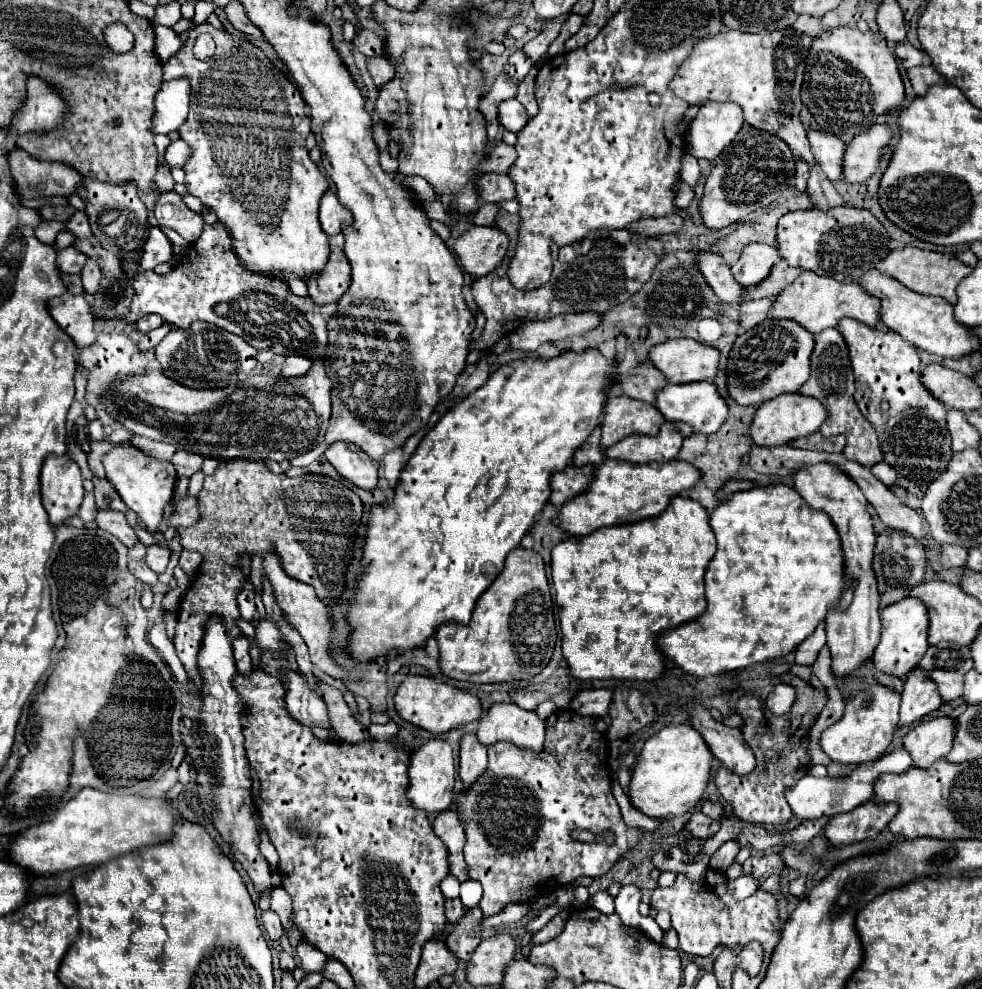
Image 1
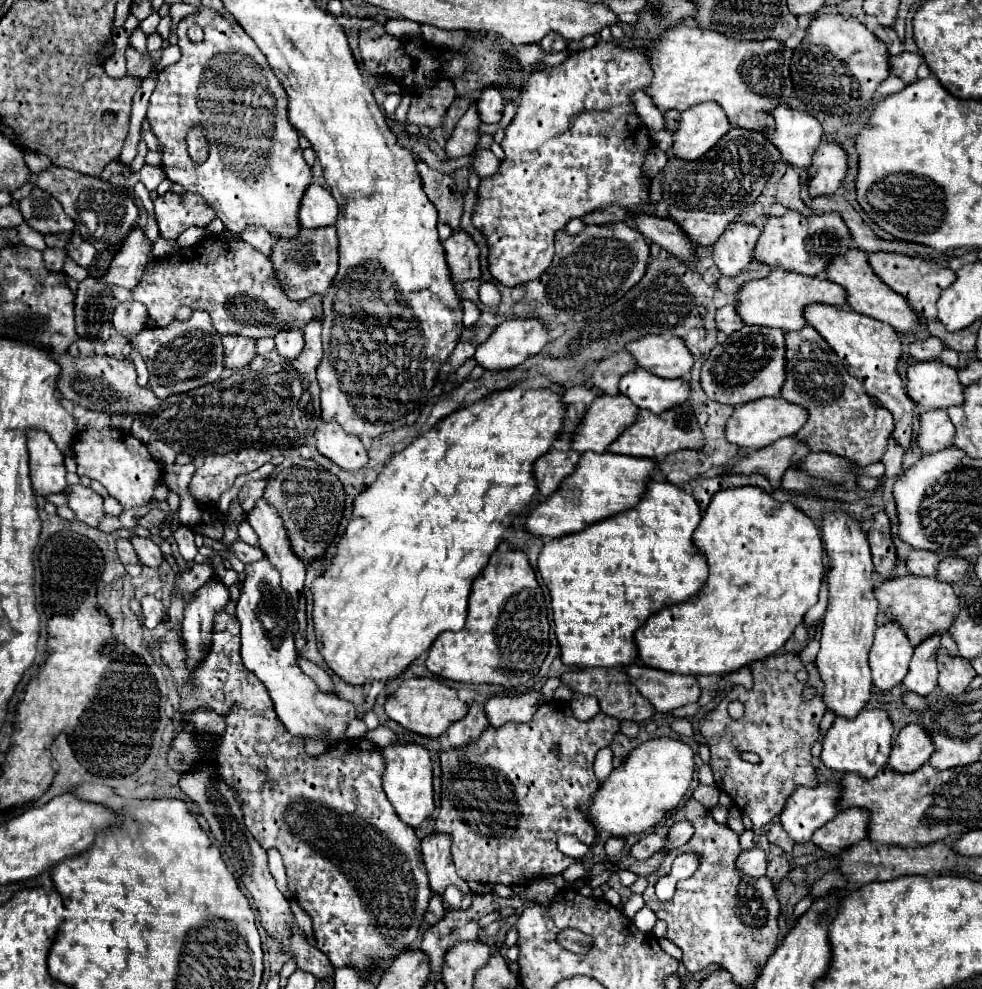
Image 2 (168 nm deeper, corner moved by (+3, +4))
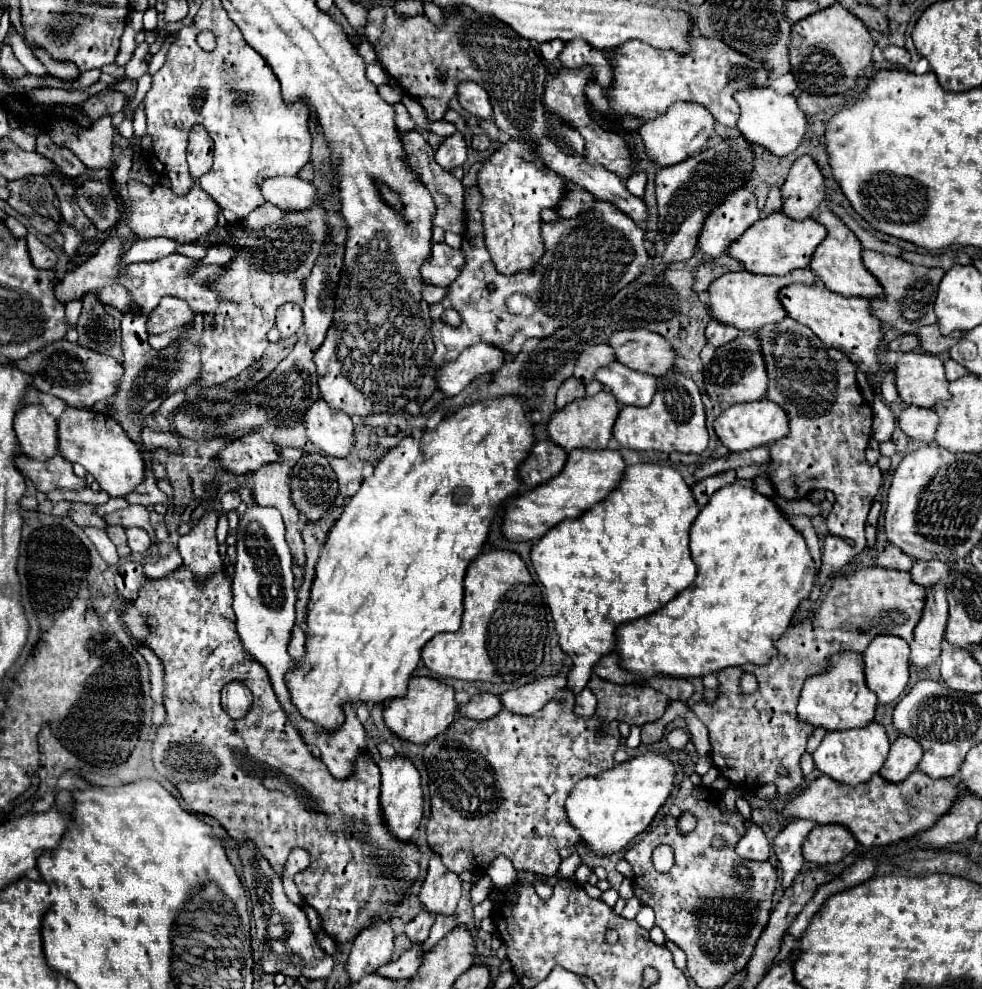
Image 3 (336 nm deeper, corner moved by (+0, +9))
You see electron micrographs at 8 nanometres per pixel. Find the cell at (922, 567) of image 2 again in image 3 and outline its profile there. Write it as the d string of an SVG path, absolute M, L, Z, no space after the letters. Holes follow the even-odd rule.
M887 544L887 546L873 558L873 562L875 562L877 566L885 566L885 568L893 568L893 570L903 570L903 572L907 572L907 570L913 566L915 560L909 558L907 554L903 554L899 548Z

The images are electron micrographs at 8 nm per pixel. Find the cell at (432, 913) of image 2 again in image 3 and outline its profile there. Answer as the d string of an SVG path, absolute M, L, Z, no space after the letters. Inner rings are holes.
M421 910L415 920L411 920L407 926L405 926L405 936L411 940L411 942L425 942L427 936L429 936L429 930L435 922L435 916L429 914L427 910Z

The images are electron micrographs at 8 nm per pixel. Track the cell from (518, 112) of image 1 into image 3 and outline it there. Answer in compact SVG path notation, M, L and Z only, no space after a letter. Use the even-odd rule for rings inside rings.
M463 82L461 86L457 86L457 98L459 98L459 104L469 114L473 114L477 118L491 118L493 116L493 108L489 104L489 96L479 84Z

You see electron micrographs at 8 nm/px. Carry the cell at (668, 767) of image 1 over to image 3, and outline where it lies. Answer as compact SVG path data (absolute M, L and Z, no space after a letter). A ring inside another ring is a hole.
M645 752L633 760L613 766L597 776L587 776L575 784L565 802L567 820L581 834L585 846L597 856L609 856L625 848L641 834L673 790L675 764L657 752Z

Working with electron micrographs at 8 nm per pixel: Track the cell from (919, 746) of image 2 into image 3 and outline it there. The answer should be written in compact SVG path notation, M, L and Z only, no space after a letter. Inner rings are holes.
M899 736L889 750L889 756L885 760L885 764L881 766L879 774L883 780L897 784L903 782L911 772L915 772L919 760L923 756L921 746L907 736Z

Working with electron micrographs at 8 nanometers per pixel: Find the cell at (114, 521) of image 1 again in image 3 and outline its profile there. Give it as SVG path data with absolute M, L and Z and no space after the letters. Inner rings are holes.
M19 454L15 458L15 466L25 476L31 478L31 482L35 484L35 488L39 492L51 492L51 490L57 490L57 488L67 488L67 490L85 488L83 478L73 474L71 464L61 454L55 454L47 462L39 462L39 460L27 458L25 454Z

